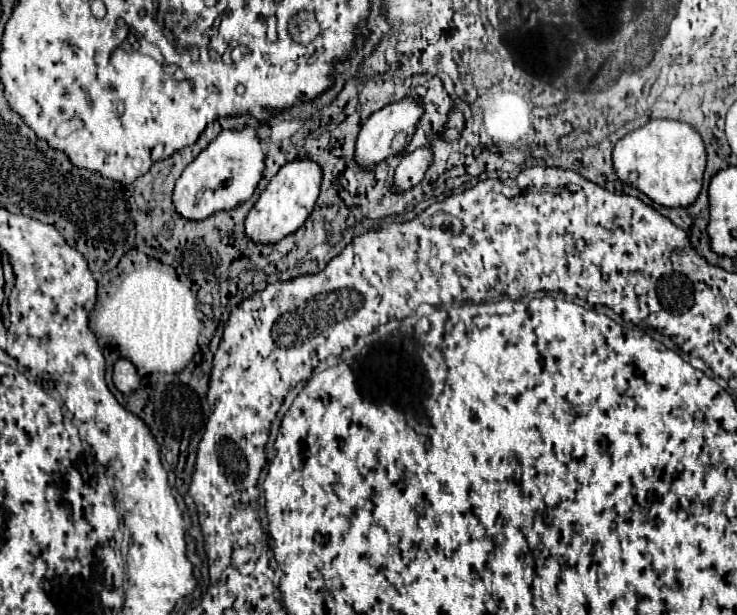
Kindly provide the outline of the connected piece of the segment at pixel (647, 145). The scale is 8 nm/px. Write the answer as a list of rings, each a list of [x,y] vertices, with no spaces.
[[[653,119],[615,143],[613,167],[623,183],[645,193],[653,203],[663,207],[687,207],[697,199],[701,191],[705,171],[705,145],[699,133],[687,123]]]

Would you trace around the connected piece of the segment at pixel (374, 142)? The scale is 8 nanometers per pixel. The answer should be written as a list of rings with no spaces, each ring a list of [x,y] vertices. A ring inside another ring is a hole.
[[[401,99],[397,103],[391,103],[387,107],[383,107],[381,111],[373,113],[365,125],[359,131],[357,137],[357,145],[355,145],[355,153],[357,153],[357,165],[361,165],[363,169],[379,165],[381,161],[389,159],[389,157],[397,157],[405,151],[405,147],[409,145],[413,133],[415,133],[415,125],[421,117],[423,109],[415,99]]]

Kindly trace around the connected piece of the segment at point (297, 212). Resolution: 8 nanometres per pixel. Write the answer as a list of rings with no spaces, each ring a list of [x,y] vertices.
[[[297,159],[281,167],[245,219],[247,239],[259,245],[271,245],[295,233],[313,211],[313,205],[319,197],[319,181],[321,181],[321,169],[311,159]]]

